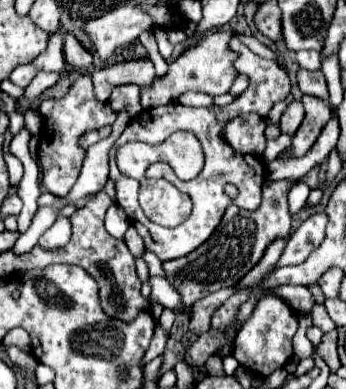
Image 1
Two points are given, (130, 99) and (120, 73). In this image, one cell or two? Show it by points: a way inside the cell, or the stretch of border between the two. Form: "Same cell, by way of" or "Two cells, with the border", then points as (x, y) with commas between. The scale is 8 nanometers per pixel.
Two cells, with the border (108, 102), (115, 88), (121, 88), (121, 86), (134, 84), (139, 87), (139, 90)

